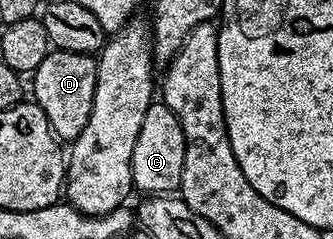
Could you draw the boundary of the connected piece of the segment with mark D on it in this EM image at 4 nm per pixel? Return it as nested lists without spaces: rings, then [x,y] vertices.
[[[55,49],[41,59],[41,67],[33,74],[35,80],[34,104],[45,111],[47,122],[60,142],[70,143],[85,131],[85,123],[89,123],[89,111],[93,107],[93,95],[97,87],[97,61],[90,53],[74,53],[73,51]]]

